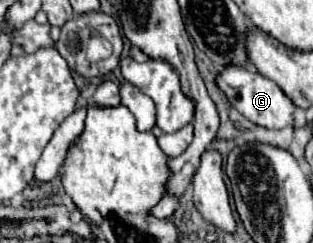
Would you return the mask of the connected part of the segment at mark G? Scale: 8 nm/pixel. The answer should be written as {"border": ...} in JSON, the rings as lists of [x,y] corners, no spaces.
{"border":[[[228,64],[228,66],[224,66],[222,72],[216,74],[216,86],[228,98],[232,108],[236,108],[242,116],[246,116],[250,122],[254,122],[258,126],[264,126],[264,128],[270,128],[270,130],[280,130],[280,128],[294,124],[294,118],[292,118],[294,104],[292,104],[292,100],[272,80],[260,76],[252,68]]]}

